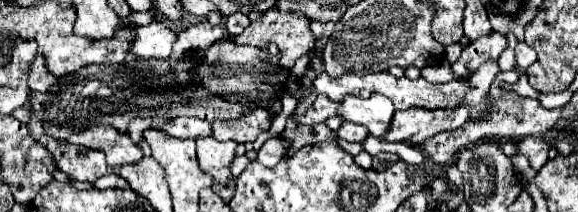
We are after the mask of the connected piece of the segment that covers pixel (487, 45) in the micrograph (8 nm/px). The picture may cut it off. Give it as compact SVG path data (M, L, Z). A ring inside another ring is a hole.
M494 31L488 37L468 43L464 47L460 59L452 65L452 73L458 77L472 77L474 71L480 65L484 65L486 61L498 61L498 57L506 49L506 45L508 45L508 39Z

